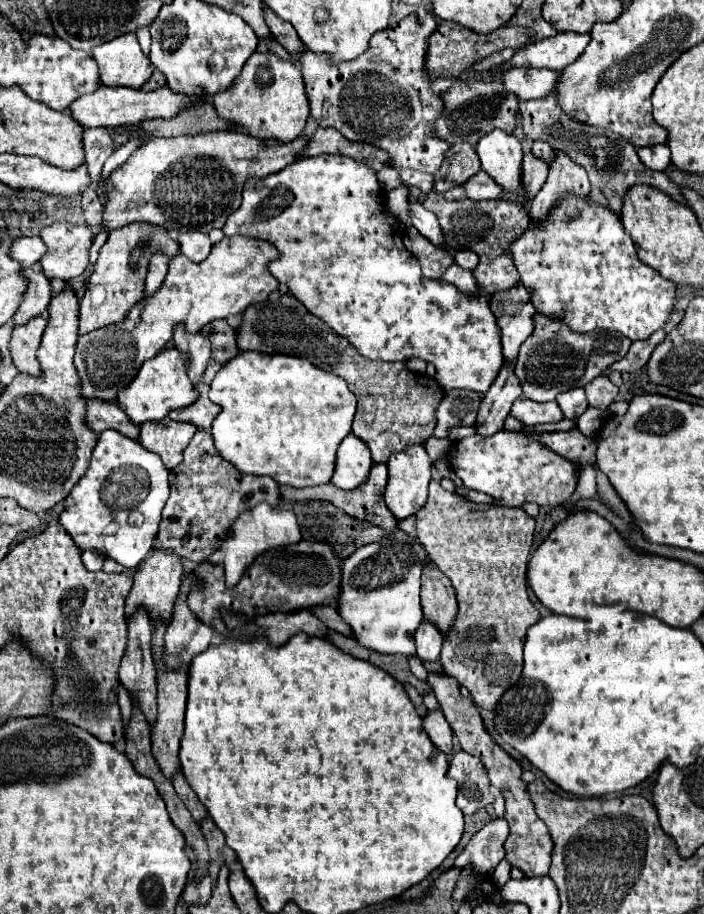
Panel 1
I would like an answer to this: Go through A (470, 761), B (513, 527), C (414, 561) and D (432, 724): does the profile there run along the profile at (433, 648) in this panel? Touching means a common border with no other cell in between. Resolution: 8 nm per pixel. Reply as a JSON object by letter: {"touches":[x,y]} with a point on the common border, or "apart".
{"A":"apart","B":{"touches":[441,648]},"C":{"touches":[414,638]},"D":"apart"}

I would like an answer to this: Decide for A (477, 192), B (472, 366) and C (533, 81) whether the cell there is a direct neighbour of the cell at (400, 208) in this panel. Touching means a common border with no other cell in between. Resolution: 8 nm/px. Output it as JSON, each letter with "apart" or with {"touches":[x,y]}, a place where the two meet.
{"A":"apart","B":{"touches":[391,213]},"C":"apart"}

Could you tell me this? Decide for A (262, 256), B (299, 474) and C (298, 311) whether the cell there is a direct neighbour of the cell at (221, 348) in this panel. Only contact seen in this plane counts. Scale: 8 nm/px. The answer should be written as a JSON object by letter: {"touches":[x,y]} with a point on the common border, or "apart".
{"A":{"touches":[211,321]},"B":{"touches":[231,359]},"C":{"touches":[236,341]}}

